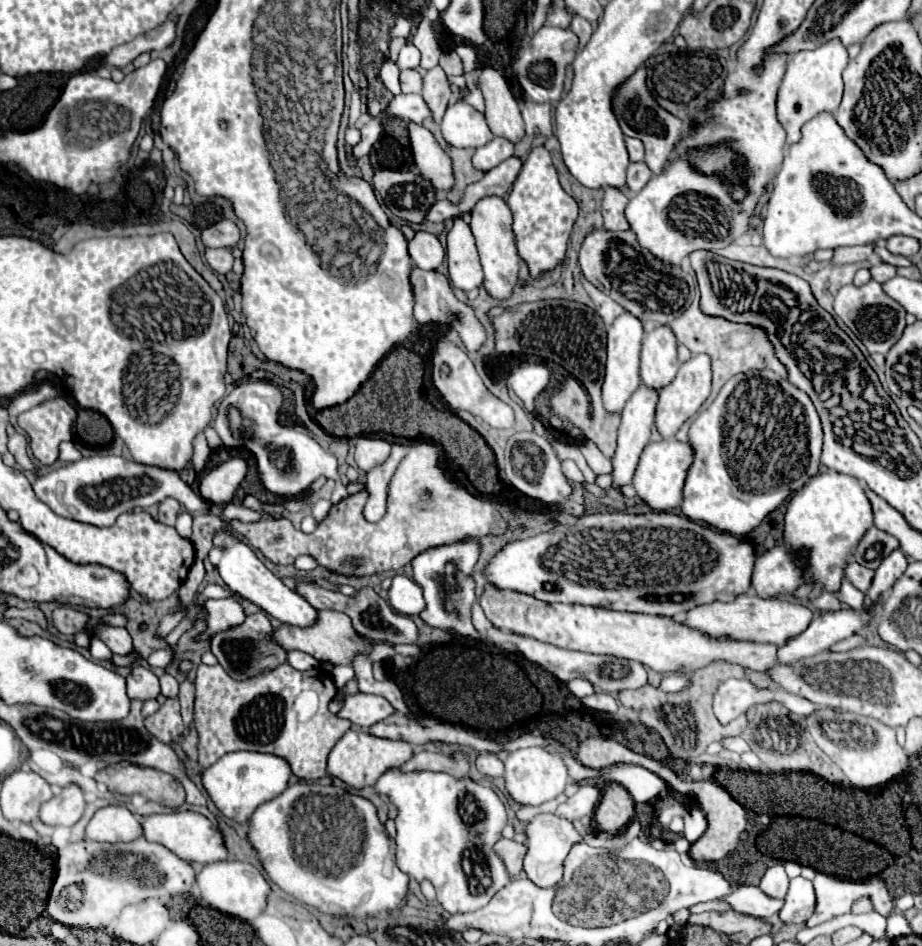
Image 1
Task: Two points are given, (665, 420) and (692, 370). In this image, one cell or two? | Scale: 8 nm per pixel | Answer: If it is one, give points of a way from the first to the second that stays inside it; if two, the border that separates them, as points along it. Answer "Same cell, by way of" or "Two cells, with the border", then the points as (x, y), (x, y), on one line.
Same cell, by way of (687, 373)

